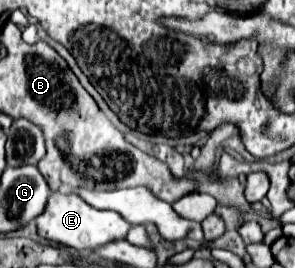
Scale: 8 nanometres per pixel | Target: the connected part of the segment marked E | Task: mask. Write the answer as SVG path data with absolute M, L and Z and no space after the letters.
M60 188L54 194L50 194L46 210L36 218L36 224L38 224L40 236L44 236L48 240L56 240L78 252L84 252L88 248L90 250L100 248L108 242L126 240L126 236L132 228L132 224L128 224L124 218L120 218L120 214L116 214L112 210L96 210L90 204L86 204L80 196L70 192L68 188Z

